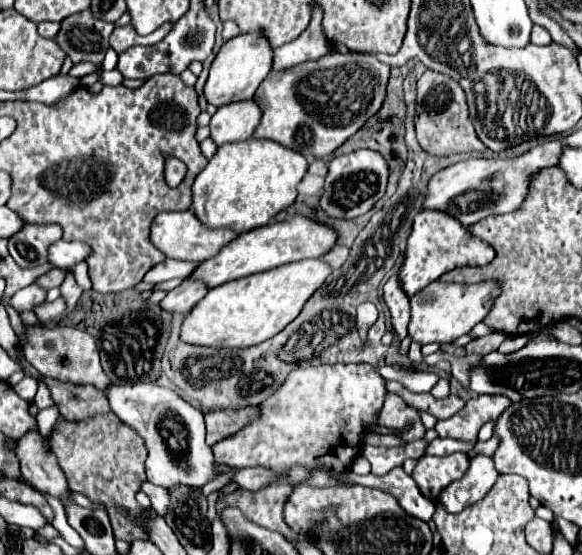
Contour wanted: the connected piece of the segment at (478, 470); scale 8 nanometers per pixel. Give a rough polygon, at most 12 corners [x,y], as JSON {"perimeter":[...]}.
{"perimeter":[[492,458],[470,460],[468,474],[440,492],[450,514],[476,504],[496,484]]}

